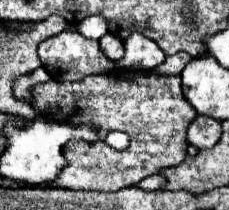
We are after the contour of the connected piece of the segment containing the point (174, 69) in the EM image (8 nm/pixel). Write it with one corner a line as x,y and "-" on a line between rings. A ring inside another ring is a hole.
184,52
184,54
168,56
168,58
164,60
164,64
160,64
160,66
156,68
156,72
168,74
168,76
176,76
176,74
180,74
180,72
184,70
184,66
186,66
190,60
192,60
192,56
188,56
186,52

